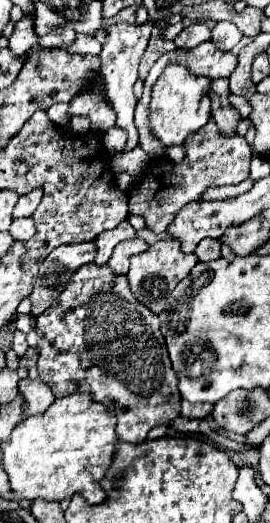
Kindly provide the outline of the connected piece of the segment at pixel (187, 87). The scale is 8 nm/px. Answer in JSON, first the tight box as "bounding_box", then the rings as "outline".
{"bounding_box":[151,64,211,146],"outline":[[[169,64],[159,80],[153,84],[151,96],[151,128],[165,146],[183,144],[183,140],[203,128],[211,118],[211,100],[209,100],[211,78],[195,76],[185,64]]]}

